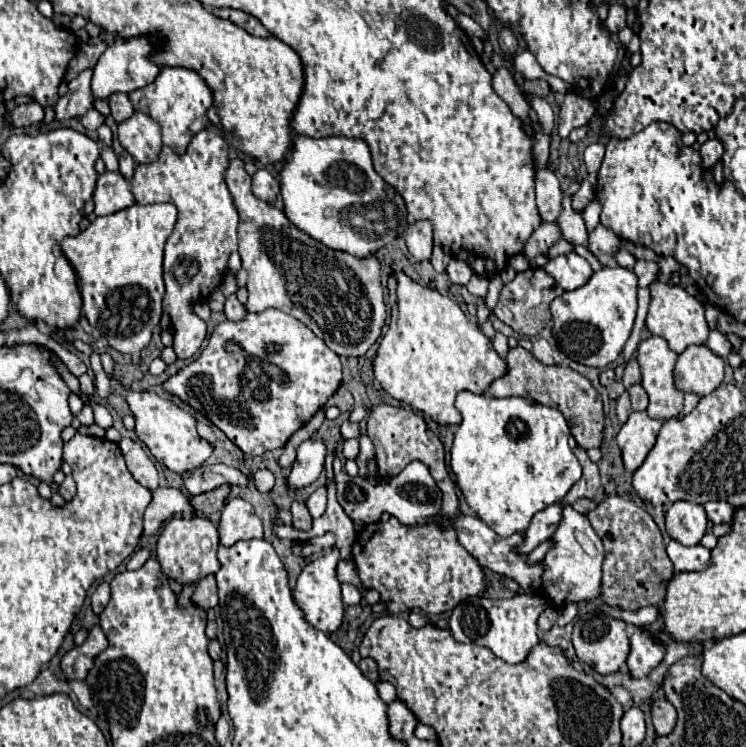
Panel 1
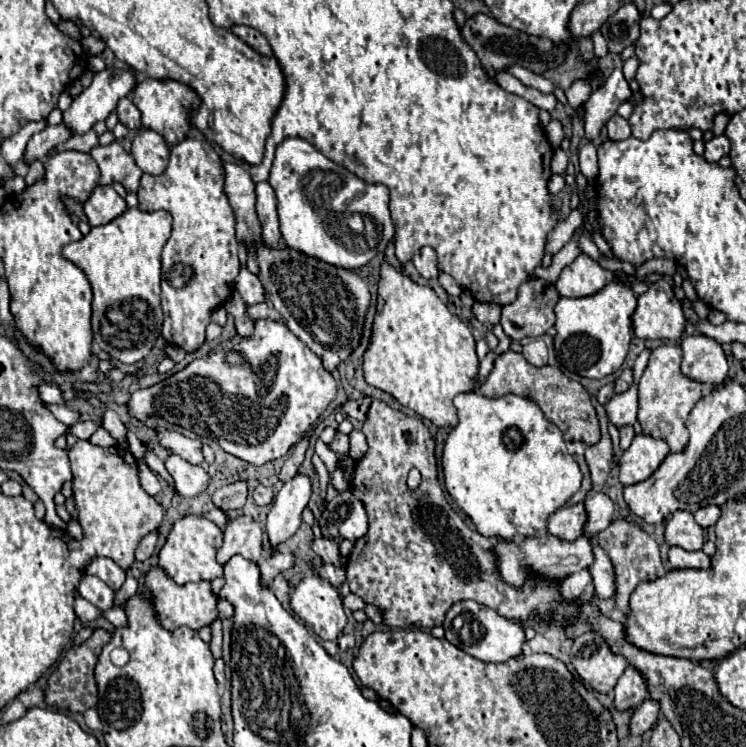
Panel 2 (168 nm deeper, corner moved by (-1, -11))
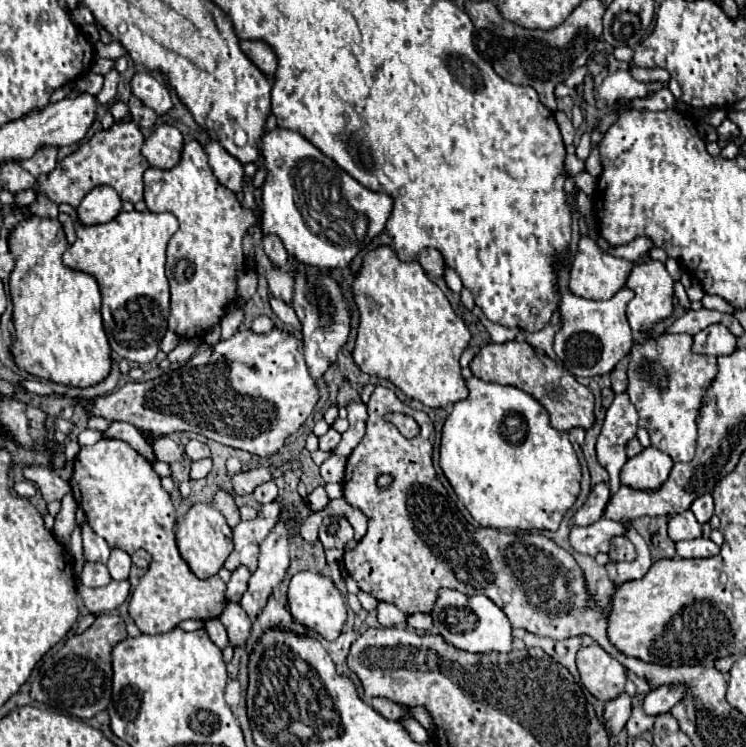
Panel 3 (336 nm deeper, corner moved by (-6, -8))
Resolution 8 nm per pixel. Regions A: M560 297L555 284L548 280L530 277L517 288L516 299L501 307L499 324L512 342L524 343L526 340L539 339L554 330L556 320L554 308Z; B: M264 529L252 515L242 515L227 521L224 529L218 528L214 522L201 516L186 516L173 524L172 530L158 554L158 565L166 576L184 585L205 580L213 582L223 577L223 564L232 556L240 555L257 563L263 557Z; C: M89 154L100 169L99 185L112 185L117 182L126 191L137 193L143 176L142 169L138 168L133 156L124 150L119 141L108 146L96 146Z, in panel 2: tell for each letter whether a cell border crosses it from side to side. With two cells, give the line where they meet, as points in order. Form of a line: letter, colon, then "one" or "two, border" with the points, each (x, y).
A: one
B: two, border (223, 529), (222, 542), (216, 553), (216, 560), (222, 565)
C: one

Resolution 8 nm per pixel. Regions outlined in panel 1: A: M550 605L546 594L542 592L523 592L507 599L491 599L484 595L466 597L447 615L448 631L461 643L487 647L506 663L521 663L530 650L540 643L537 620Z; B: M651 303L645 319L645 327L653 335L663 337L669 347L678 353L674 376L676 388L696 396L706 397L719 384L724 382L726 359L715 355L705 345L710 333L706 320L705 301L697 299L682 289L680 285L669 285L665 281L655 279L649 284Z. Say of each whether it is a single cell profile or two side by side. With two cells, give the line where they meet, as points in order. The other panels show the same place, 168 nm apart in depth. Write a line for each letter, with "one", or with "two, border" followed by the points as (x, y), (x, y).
A: one
B: two, border (704, 344), (689, 344), (678, 354)

